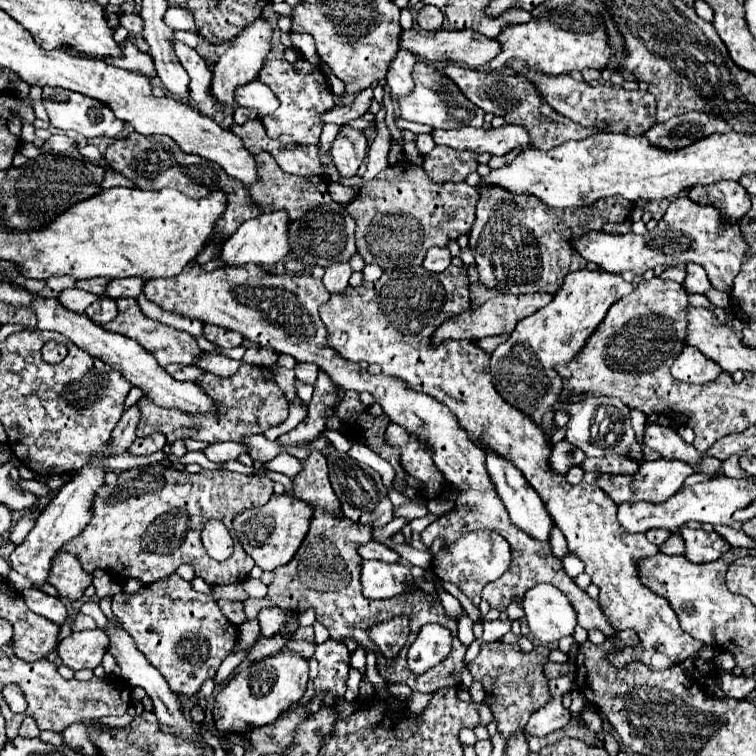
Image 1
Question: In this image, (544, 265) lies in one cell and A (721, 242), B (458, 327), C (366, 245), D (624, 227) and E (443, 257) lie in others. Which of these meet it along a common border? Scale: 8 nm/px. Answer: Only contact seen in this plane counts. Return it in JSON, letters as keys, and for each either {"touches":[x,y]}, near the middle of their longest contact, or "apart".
{"A":{"touches":[580,252]},"B":{"touches":[513,293]},"C":{"touches":[474,211]},"D":{"touches":[613,222]},"E":"apart"}

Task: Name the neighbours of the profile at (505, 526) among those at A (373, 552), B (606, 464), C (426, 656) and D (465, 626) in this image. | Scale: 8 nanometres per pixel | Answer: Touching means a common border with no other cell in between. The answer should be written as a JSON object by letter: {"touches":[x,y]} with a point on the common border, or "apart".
{"A":"apart","B":"apart","C":"apart","D":"apart"}

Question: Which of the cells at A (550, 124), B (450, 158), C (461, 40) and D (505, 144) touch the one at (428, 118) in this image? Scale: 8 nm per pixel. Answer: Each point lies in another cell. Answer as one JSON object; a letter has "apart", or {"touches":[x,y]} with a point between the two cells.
{"A":{"touches":[463,93]},"B":"apart","C":{"touches":[425,60]},"D":{"touches":[458,127]}}

